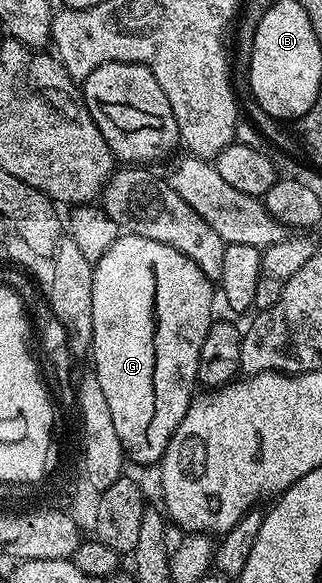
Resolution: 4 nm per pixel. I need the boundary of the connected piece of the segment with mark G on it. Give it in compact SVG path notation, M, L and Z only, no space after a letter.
M127 232L121 233L120 237L116 239L114 244L110 244L110 248L106 248L106 252L100 259L94 263L92 268L92 279L94 280L94 324L92 325L92 348L90 351L91 365L98 376L98 384L102 384L102 393L106 395L106 400L110 403L110 412L114 419L114 428L118 431L118 440L122 440L122 448L129 463L137 462L140 466L148 466L159 463L160 457L166 452L166 444L170 444L170 436L174 436L174 432L178 428L178 424L182 424L182 416L186 416L188 405L192 403L194 391L198 386L198 379L196 373L198 372L198 360L202 352L202 340L206 340L206 332L212 327L214 315L212 315L212 290L214 294L213 283L209 282L207 276L202 272L202 268L198 268L198 264L194 264L194 260L190 260L186 256L182 256L182 252L178 252L174 248L170 248L170 244L158 244L158 240L146 240L146 236L138 236L137 234L130 234Z

